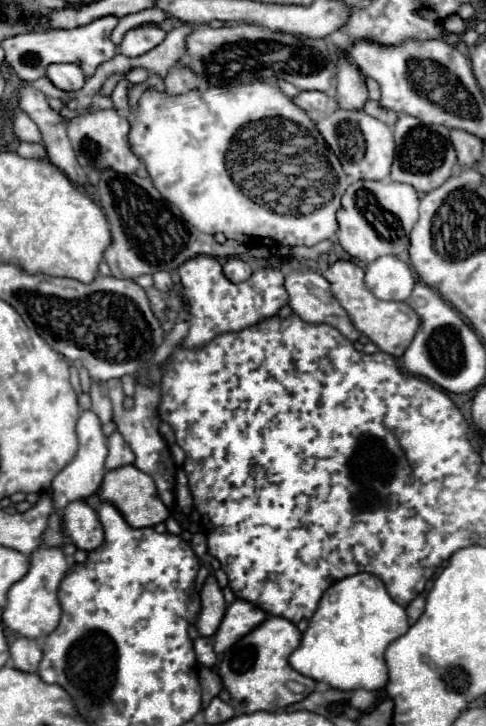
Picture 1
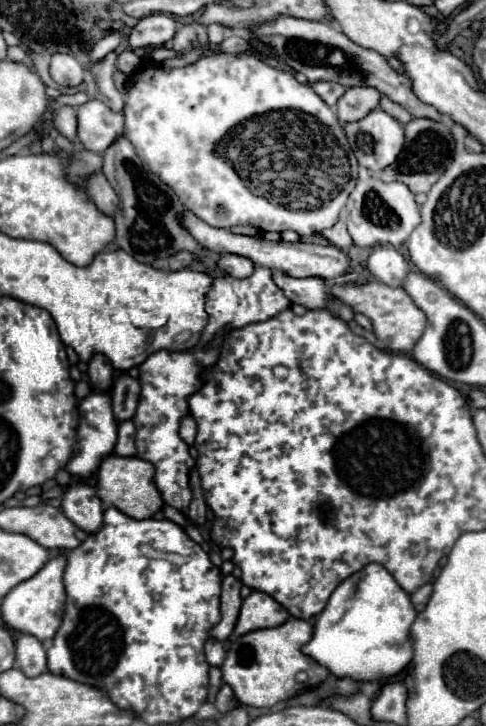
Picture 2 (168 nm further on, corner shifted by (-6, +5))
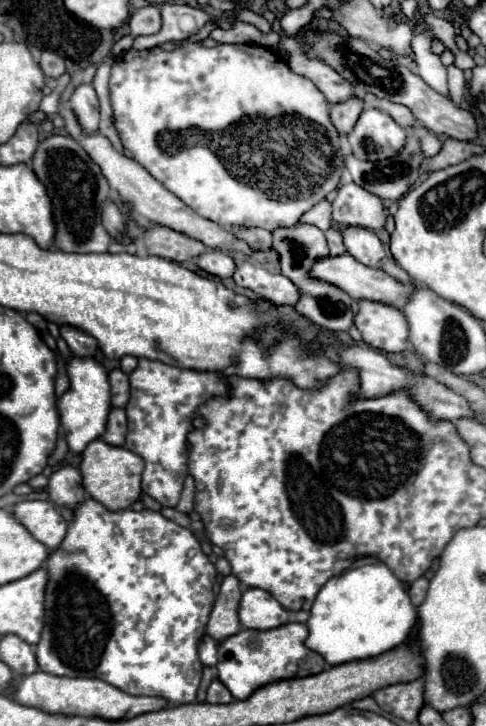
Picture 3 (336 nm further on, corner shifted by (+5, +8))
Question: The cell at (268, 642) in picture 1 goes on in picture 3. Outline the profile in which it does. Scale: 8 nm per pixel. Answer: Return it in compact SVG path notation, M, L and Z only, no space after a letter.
M288 622L272 630L240 630L218 644L218 678L236 700L246 700L258 688L294 676L312 676L326 668L320 654L308 650L304 640L308 628L300 622Z

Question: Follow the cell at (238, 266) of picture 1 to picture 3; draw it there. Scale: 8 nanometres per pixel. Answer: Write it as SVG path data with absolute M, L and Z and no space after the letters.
M208 250L204 254L198 256L198 266L218 278L230 278L232 272L236 270L236 262L228 252L220 252L220 250Z

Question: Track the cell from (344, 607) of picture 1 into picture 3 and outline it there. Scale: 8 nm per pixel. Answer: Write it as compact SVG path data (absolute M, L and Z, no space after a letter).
M372 562L372 564L350 568L348 572L330 578L322 586L306 622L310 634L304 644L310 650L318 652L326 660L326 664L336 666L336 664L344 664L344 662L352 662L352 660L372 658L372 656L384 654L384 652L404 644L410 630L414 628L414 624L416 624L416 608L412 606L404 584L388 570L386 564Z

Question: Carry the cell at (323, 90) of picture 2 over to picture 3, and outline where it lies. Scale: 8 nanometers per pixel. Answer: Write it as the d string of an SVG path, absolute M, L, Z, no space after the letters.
M290 36L280 40L280 48L286 50L288 48L288 66L292 68L292 72L308 76L308 80L312 80L316 84L316 88L324 94L324 98L330 104L336 102L344 102L350 96L354 96L354 88L336 72L332 72L332 68L328 68L326 64L320 64L320 60L312 60L304 54L304 50L300 48L300 38Z

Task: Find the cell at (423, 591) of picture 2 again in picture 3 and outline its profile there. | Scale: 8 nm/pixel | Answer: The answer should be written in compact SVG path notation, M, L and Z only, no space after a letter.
M418 578L416 582L410 584L410 588L408 588L408 596L410 596L410 600L412 600L412 604L414 604L416 608L424 602L426 590L428 590L428 580L426 580L426 578Z

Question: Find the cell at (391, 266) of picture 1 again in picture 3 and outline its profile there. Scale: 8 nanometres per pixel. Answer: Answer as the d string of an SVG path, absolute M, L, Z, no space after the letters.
M344 228L342 230L346 250L362 264L370 268L382 268L382 260L386 258L386 250L378 236L366 228Z

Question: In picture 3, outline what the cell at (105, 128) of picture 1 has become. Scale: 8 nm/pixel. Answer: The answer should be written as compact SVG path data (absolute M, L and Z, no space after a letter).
M78 86L70 98L70 108L76 112L76 120L84 134L98 132L98 98L92 86Z

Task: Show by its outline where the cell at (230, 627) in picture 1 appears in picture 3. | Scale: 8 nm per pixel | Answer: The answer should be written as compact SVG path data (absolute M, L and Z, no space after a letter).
M248 588L242 594L238 618L242 628L254 628L254 630L270 630L278 628L286 622L290 622L290 612L284 610L276 598L260 588Z

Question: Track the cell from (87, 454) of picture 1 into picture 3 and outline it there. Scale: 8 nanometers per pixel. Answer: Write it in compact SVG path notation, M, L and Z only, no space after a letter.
M72 358L72 362L68 364L68 376L70 388L58 400L58 412L70 452L80 454L92 440L104 434L106 418L110 412L110 384L106 370L94 358Z

